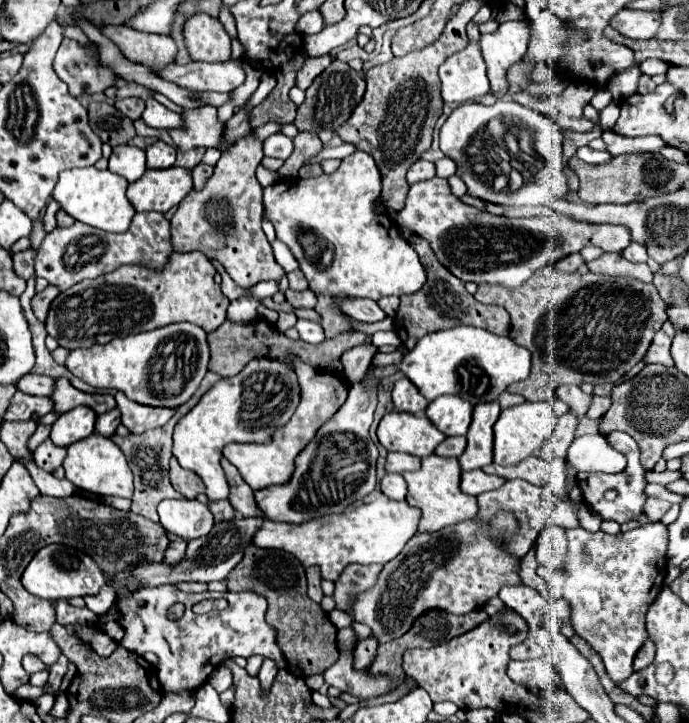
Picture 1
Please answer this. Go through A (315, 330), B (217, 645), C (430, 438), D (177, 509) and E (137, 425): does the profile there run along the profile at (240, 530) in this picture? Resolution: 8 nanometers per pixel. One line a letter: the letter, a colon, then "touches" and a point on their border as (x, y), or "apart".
A: apart
B: touches (158, 585)
C: apart
D: touches (198, 537)
E: apart

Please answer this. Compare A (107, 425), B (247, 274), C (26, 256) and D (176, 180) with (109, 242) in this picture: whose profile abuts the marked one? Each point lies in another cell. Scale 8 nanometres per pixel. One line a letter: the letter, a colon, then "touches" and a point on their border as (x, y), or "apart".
A: apart
B: touches (169, 236)
C: touches (34, 261)
D: touches (150, 210)

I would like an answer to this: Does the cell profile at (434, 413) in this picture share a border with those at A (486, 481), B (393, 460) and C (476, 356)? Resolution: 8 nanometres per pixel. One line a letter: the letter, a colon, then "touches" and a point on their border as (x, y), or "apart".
A: apart
B: apart
C: touches (456, 396)

